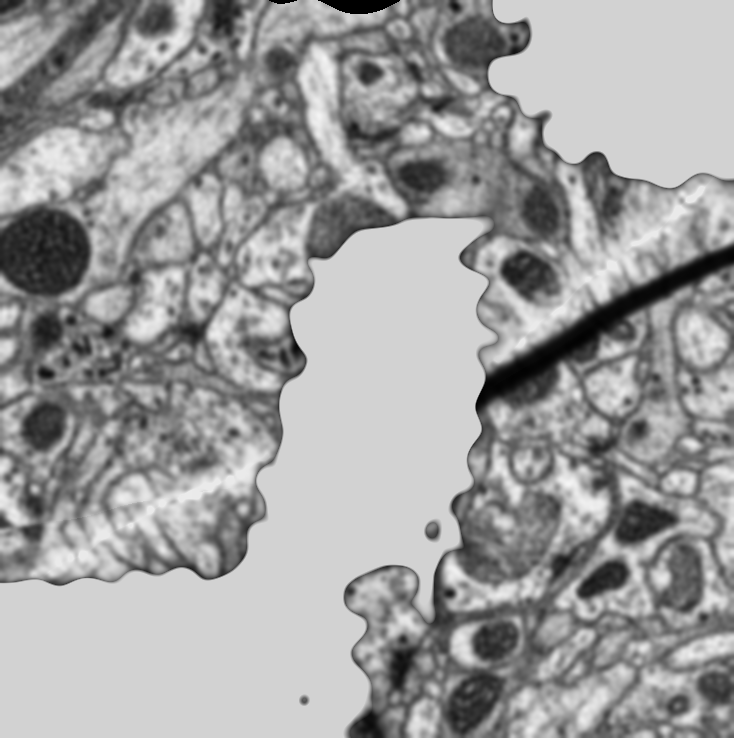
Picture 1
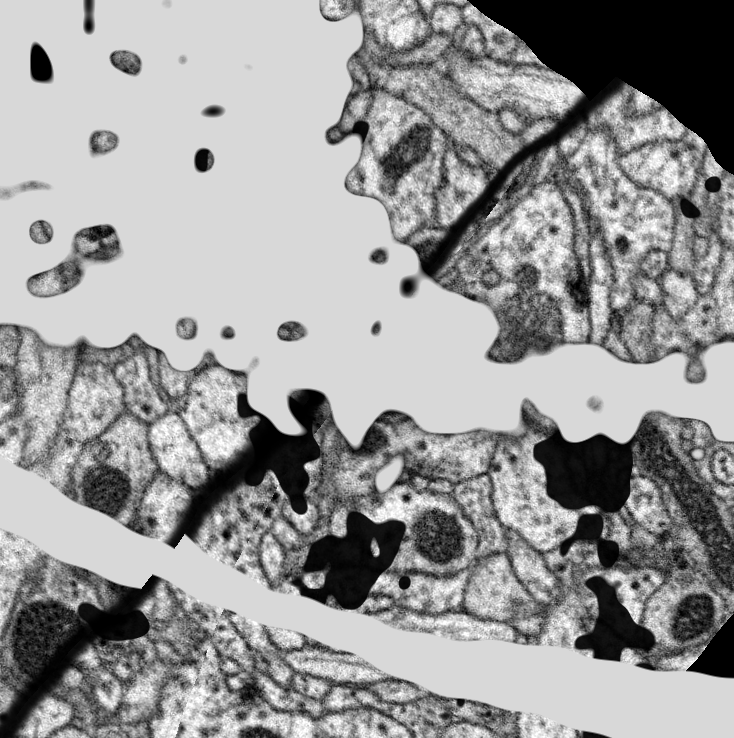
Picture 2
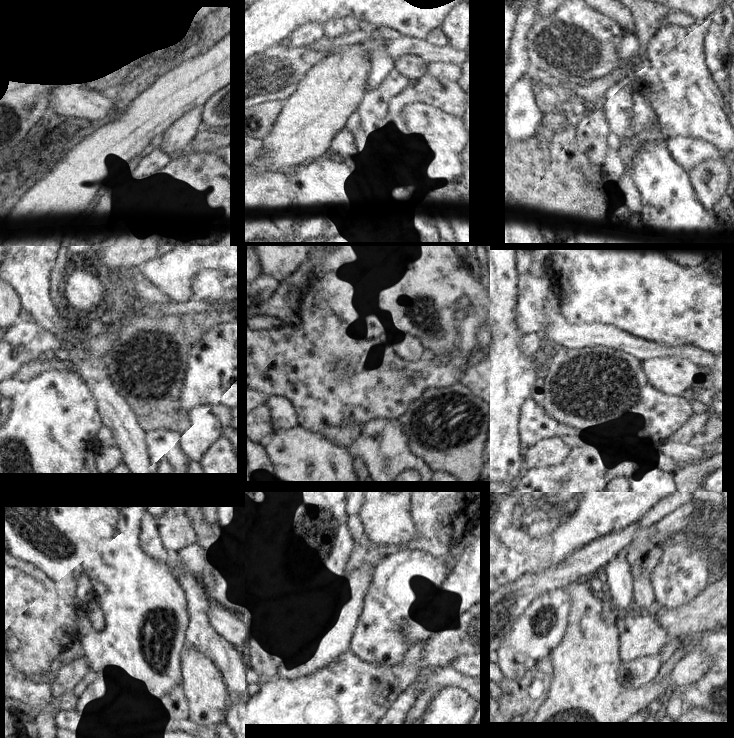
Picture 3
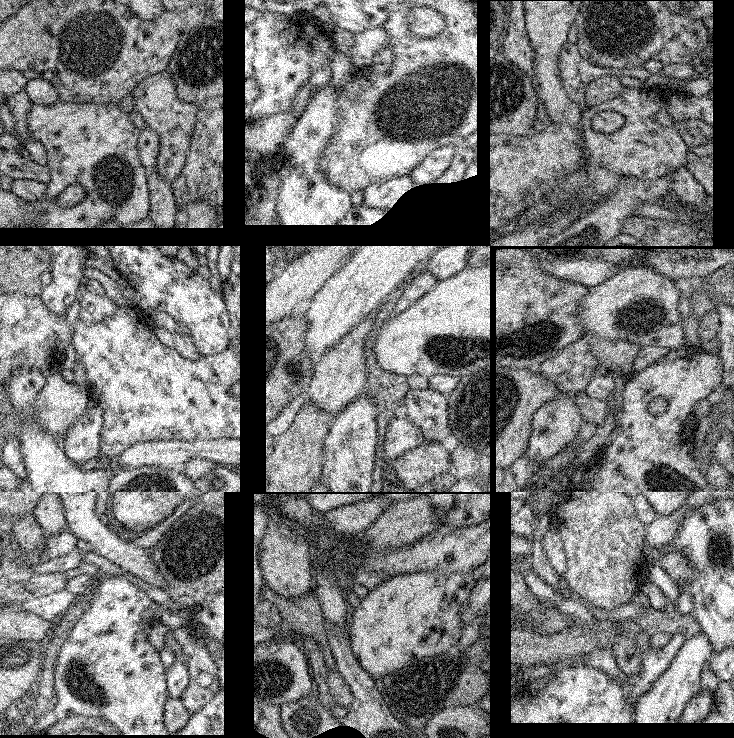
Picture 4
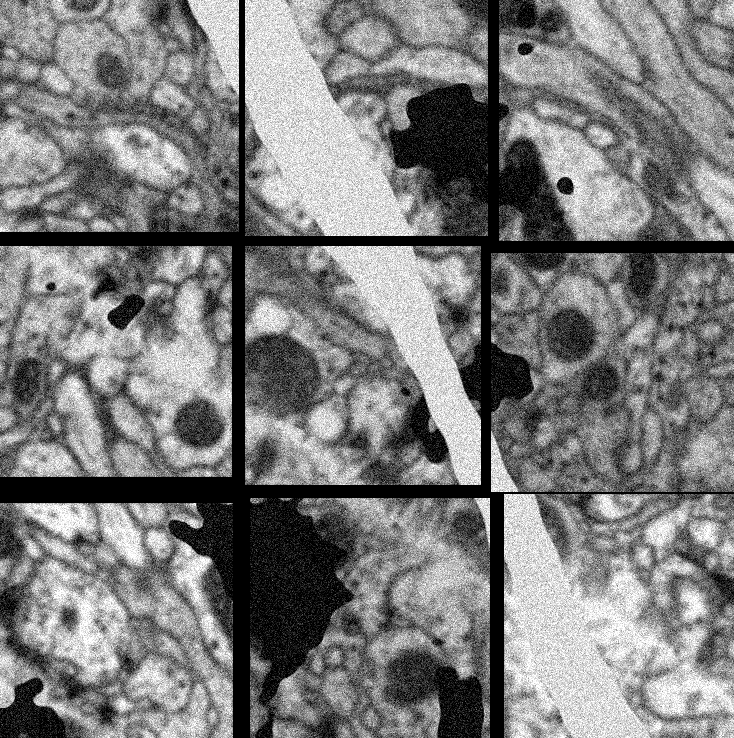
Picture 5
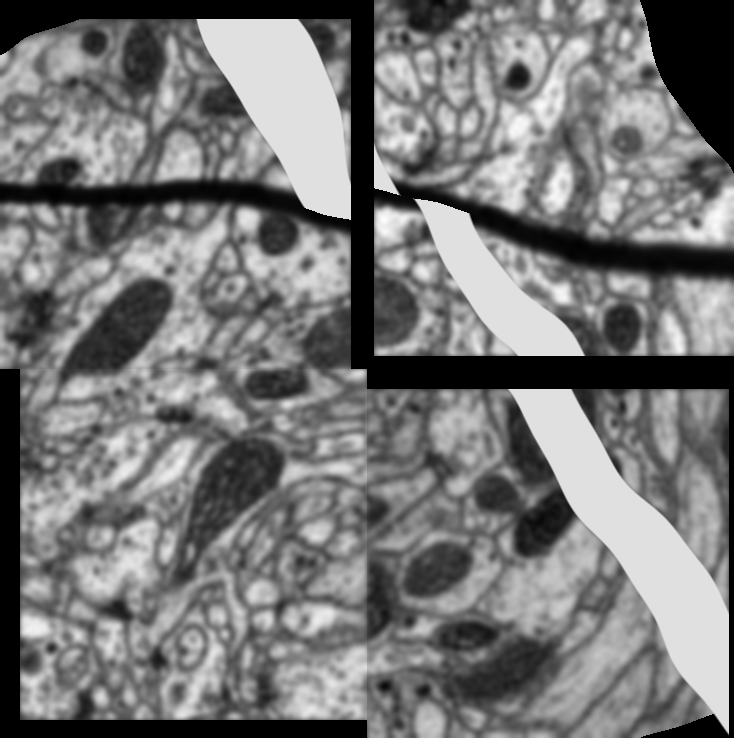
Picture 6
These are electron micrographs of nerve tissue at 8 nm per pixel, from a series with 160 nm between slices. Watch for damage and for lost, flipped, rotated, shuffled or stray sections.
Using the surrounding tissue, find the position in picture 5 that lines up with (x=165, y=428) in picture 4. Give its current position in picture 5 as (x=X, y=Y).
(x=515, y=681)

